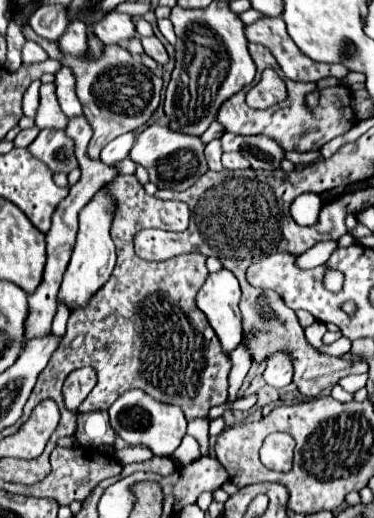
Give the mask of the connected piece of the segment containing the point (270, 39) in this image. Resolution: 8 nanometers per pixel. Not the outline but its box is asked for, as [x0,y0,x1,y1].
[245,17,349,81]

